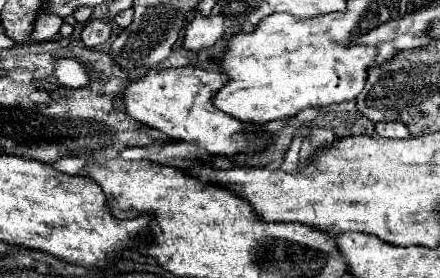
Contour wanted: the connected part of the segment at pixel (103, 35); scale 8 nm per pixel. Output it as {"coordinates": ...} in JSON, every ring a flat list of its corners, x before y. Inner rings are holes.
{"coordinates":[[92,20,82,30,82,42,88,48,96,48,98,44,104,44,112,36,112,26,106,20]]}

